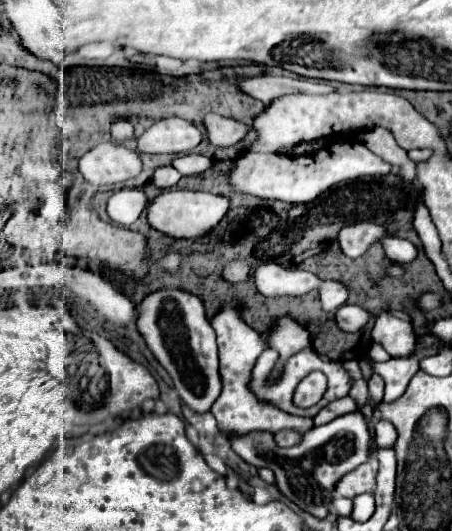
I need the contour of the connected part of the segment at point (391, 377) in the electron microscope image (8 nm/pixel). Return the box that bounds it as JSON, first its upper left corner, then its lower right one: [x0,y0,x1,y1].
[367,349,435,403]

